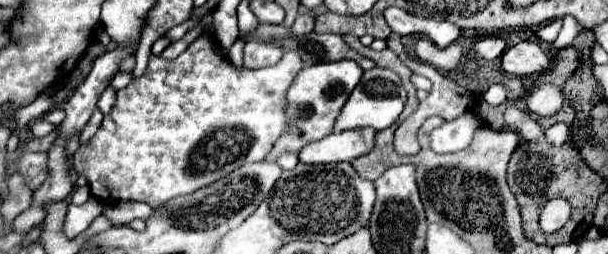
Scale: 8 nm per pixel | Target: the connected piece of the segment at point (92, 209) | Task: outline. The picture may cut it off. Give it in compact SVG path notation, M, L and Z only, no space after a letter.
M90 198L86 204L82 206L68 206L68 214L66 214L66 222L64 222L64 234L68 238L76 238L80 232L84 232L90 222L102 212L104 202L96 202L94 198Z

